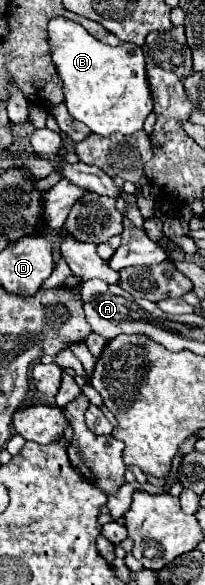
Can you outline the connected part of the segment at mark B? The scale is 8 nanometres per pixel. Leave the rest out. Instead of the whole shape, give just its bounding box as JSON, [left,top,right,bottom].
[48,16,152,136]

